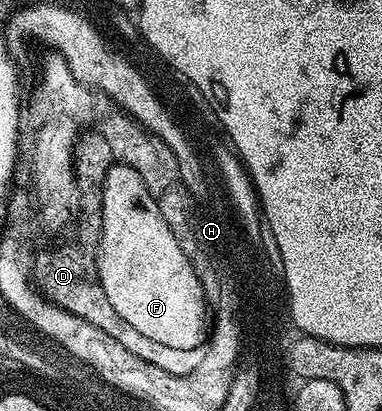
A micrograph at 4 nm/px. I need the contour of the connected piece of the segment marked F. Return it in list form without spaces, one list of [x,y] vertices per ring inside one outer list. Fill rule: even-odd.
[[[114,162],[107,170],[105,181],[101,187],[101,241],[95,248],[97,280],[103,286],[103,294],[107,294],[107,302],[129,326],[146,338],[153,338],[174,349],[189,350],[191,347],[204,345],[207,340],[207,305],[204,290],[199,278],[192,268],[187,254],[180,249],[176,235],[168,228],[160,213],[155,198],[148,193],[147,186],[139,173],[131,166]]]

